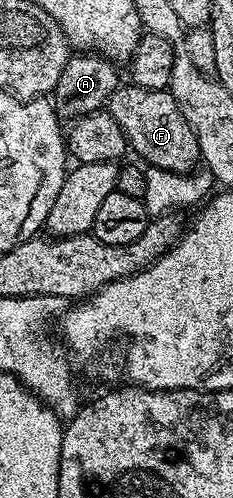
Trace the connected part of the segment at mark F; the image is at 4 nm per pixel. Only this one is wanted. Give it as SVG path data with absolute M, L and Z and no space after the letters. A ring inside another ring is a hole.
M132 82L126 84L126 88L119 86L111 94L107 111L115 122L119 122L123 134L129 139L130 149L134 153L137 151L146 165L154 164L157 167L154 169L162 173L192 173L202 163L201 151L195 130L191 130L187 118L183 118L179 110L179 102L175 102L166 89L147 90Z

